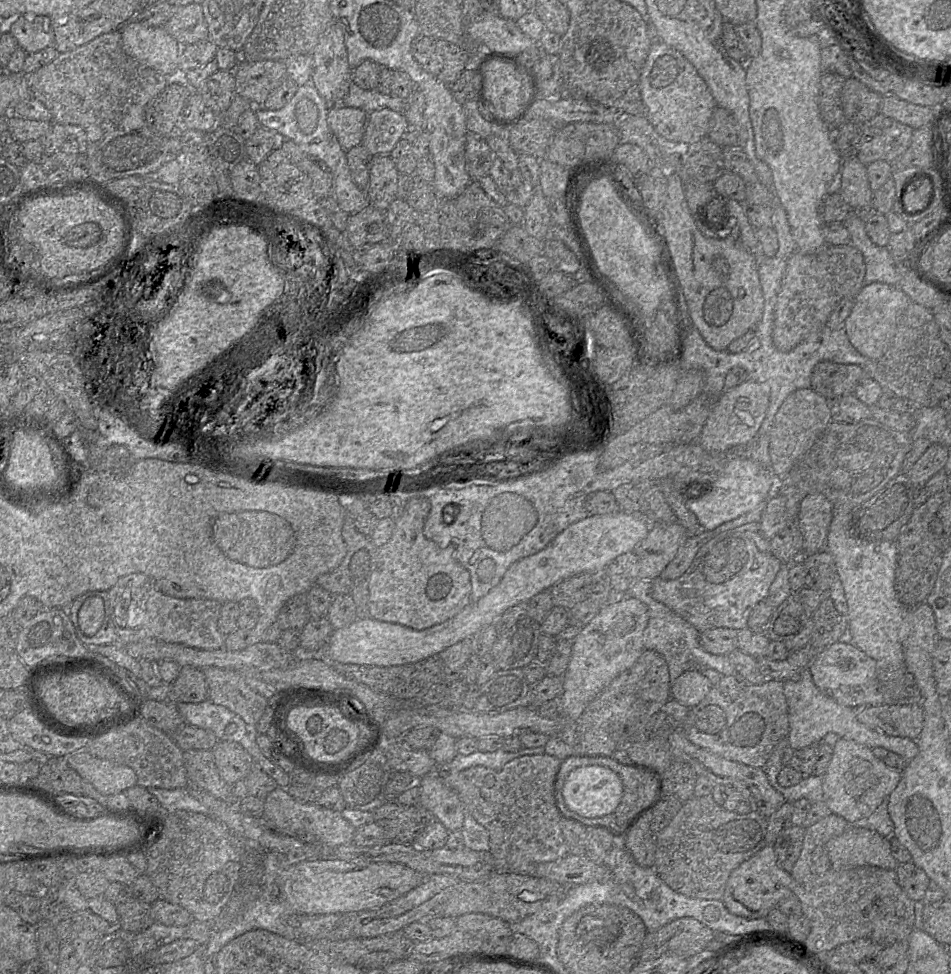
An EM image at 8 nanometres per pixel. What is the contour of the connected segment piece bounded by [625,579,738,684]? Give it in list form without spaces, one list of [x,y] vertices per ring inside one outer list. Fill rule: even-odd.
[[[637,579],[625,593],[626,597],[636,598],[648,608],[648,625],[644,631],[645,650],[661,654],[669,669],[671,684],[682,673],[691,669],[711,668],[722,675],[738,676],[734,665],[726,655],[714,655],[705,651],[699,643],[700,632],[685,619],[674,613],[664,604],[652,597],[653,580]]]

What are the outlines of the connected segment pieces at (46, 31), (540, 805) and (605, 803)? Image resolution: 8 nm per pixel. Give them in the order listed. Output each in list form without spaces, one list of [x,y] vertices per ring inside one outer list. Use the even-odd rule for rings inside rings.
[[[25,14],[9,25],[7,31],[15,37],[22,50],[31,54],[53,46],[52,24],[56,23],[43,20],[34,14]]]
[[[546,753],[525,755],[509,761],[500,770],[474,766],[442,778],[488,831],[489,852],[497,871],[534,875],[539,864],[569,854],[555,799],[555,781],[562,762],[563,759]]]
[[[598,765],[574,769],[562,789],[567,808],[587,818],[614,812],[622,794],[623,785],[619,776],[610,768]]]

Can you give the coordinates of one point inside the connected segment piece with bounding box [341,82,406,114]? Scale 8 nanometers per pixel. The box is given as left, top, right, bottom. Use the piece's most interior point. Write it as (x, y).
(368, 100)

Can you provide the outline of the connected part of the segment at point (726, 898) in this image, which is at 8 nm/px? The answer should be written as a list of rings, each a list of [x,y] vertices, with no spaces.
[[[766,845],[749,859],[734,869],[725,886],[722,902],[734,915],[746,918],[766,918],[768,913],[777,908],[779,903],[794,895],[791,891],[790,873],[777,863],[773,845]]]

